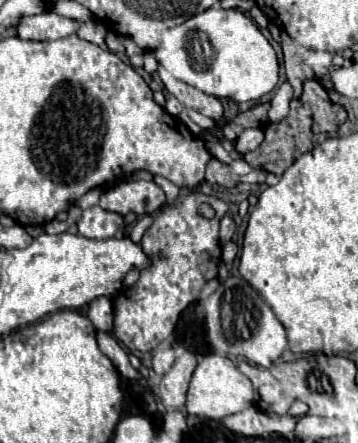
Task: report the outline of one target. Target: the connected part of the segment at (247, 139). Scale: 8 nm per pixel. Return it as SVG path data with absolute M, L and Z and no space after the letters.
M245 129L235 141L235 149L239 155L245 155L245 153L257 149L261 145L261 141L263 141L261 129Z

